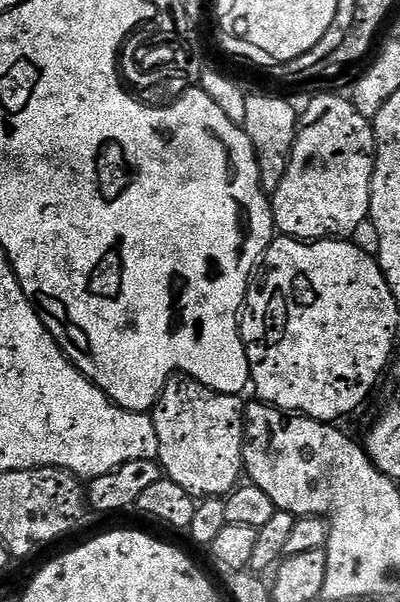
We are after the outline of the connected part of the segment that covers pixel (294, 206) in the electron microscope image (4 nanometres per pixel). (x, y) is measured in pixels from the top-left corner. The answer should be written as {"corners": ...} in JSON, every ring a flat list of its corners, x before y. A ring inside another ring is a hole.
{"corners":[[320,94,317,98,312,98,308,102,308,107,302,110,298,118,296,127,296,143,292,146,292,159,286,168,286,176,282,176,282,184,278,184,278,188,271,195,272,204,272,220,275,229,281,235,297,240,340,240,345,236,352,236,352,233,359,228,360,225,367,223,370,218,372,208,372,177,374,176,374,168,376,167,376,137,372,131,372,124,369,119,362,116,362,112,358,112,358,108,354,108,354,104,347,97,339,98,336,94]]}

